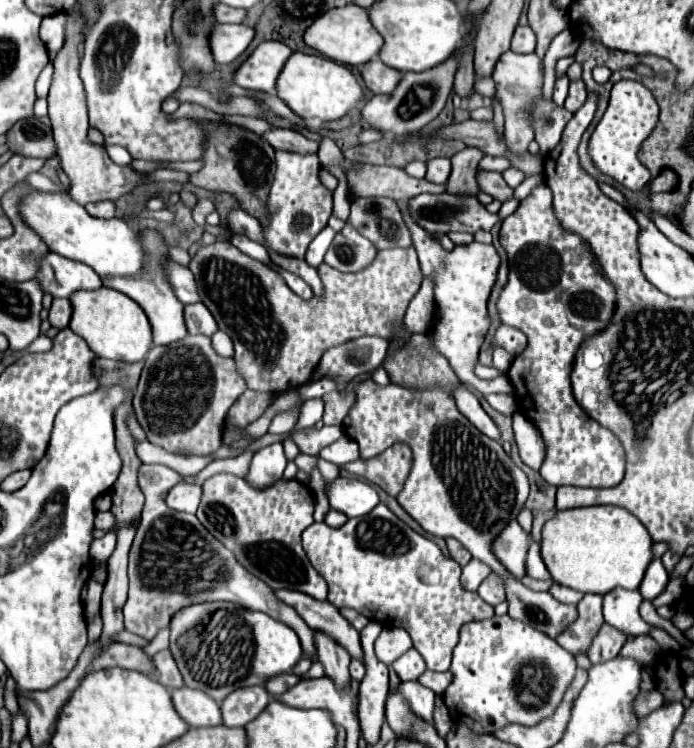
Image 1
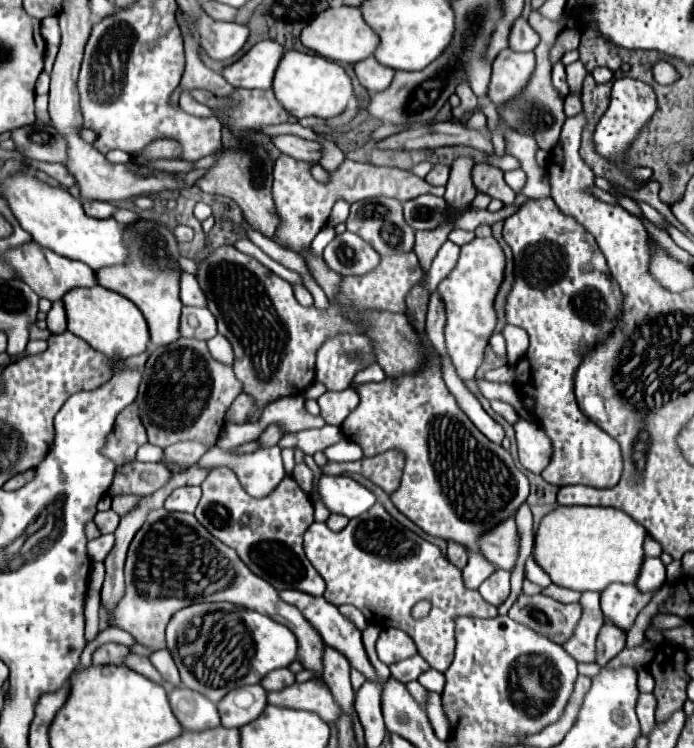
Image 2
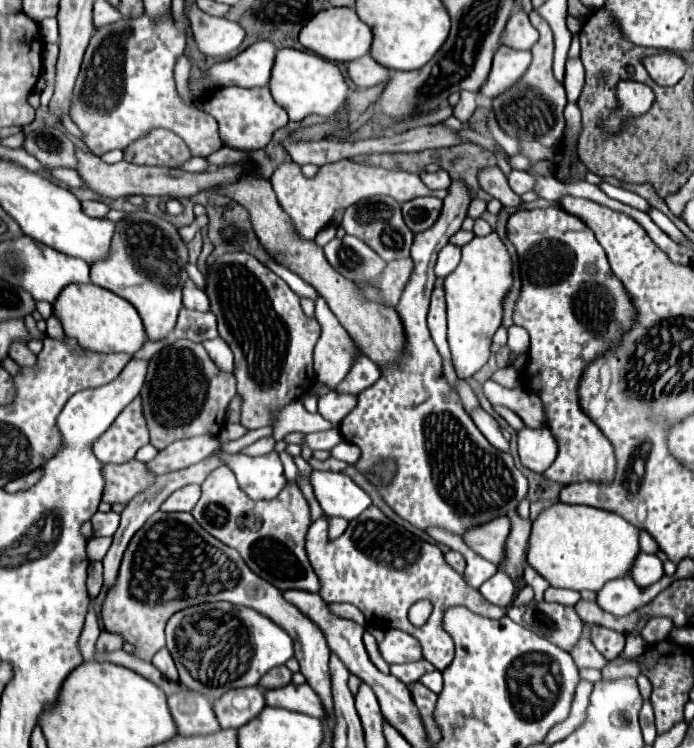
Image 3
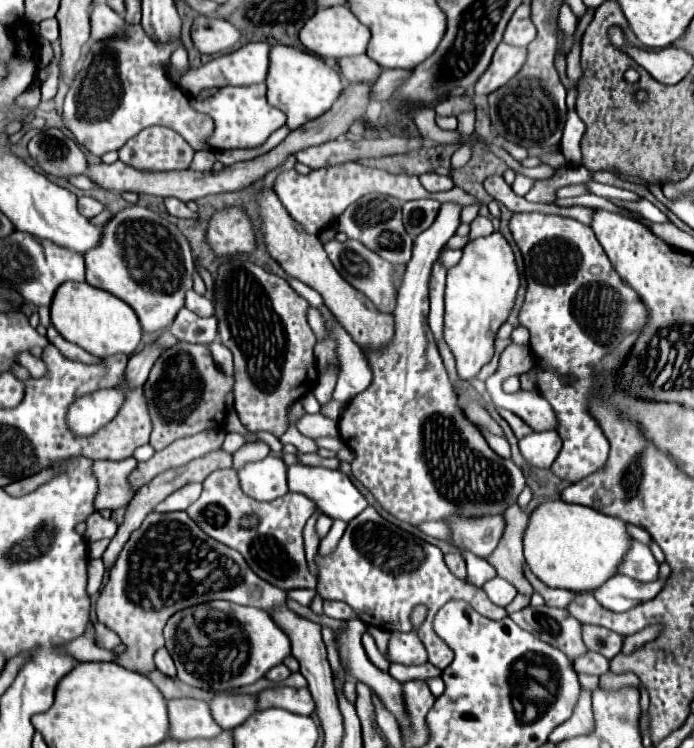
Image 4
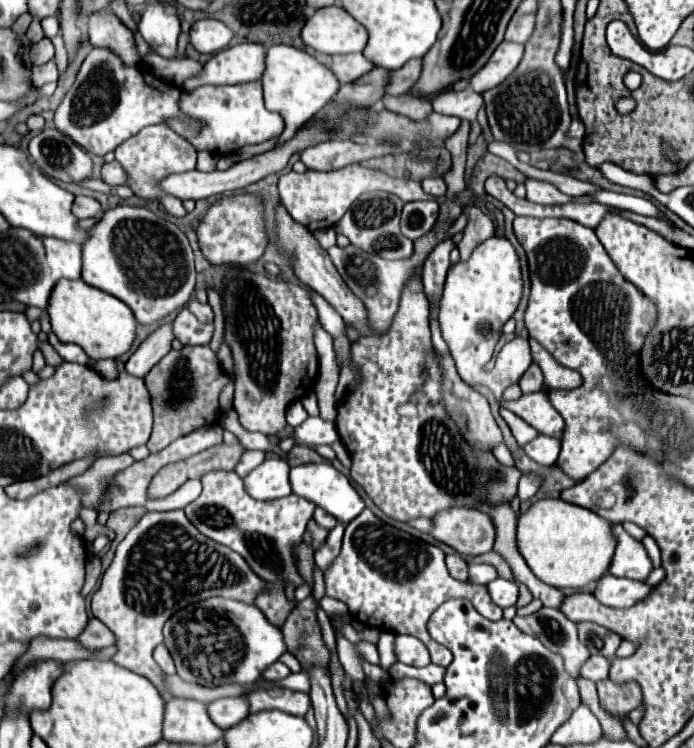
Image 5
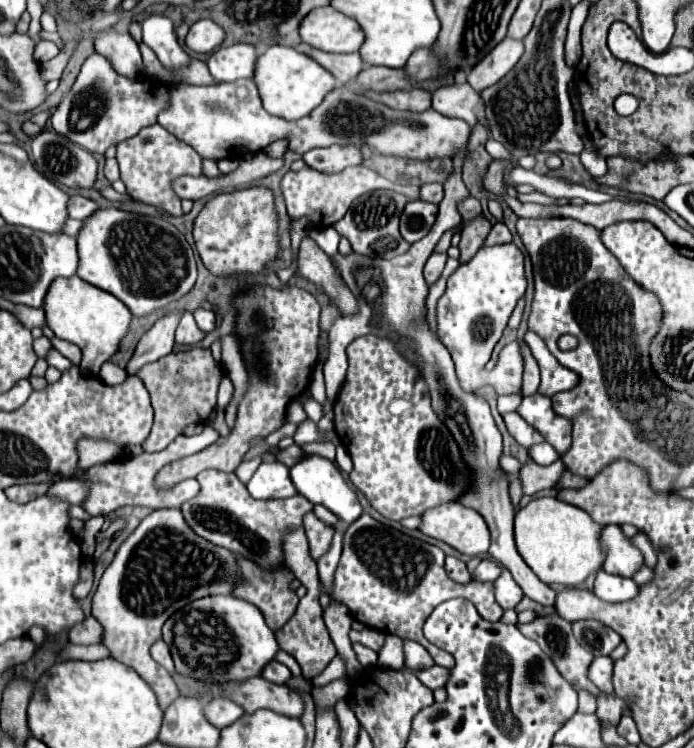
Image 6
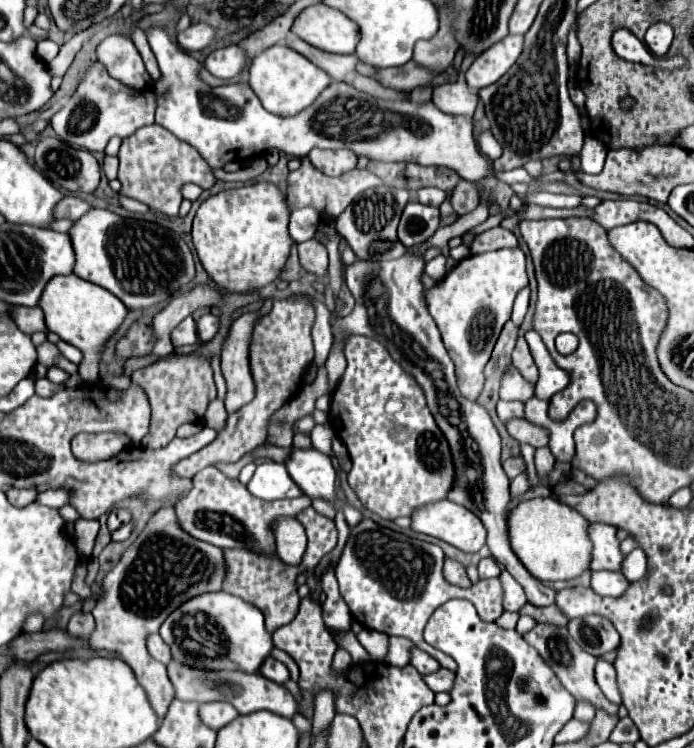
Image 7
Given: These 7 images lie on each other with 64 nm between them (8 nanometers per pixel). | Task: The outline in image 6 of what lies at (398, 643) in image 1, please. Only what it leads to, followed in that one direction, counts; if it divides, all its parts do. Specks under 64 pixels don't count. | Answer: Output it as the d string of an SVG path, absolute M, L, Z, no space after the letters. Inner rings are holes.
M404 640L404 654L406 654L406 666L412 668L412 670L424 670L424 668L432 668L434 666L432 656L418 642Z

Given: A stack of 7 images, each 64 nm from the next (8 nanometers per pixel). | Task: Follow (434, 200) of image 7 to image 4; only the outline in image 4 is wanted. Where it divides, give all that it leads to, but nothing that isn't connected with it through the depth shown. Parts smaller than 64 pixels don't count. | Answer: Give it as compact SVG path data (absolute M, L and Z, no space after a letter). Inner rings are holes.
M434 172L422 174L420 182L428 192L442 192L442 190L450 190L454 186L450 176L442 176L442 174L434 174Z

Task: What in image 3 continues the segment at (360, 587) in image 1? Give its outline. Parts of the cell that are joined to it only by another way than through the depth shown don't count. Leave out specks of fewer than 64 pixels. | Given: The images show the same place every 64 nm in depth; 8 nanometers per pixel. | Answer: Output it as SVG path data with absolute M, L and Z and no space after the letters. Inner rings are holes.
M370 506L358 518L354 518L348 524L346 532L334 542L328 540L328 518L316 520L310 526L308 534L306 534L306 552L308 552L310 564L312 564L318 580L320 580L320 592L318 594L322 596L324 602L328 602L328 604L332 604L332 602L354 604L356 608L360 608L360 612L364 612L364 618L366 618L368 626L380 628L384 632L390 630L390 628L398 628L398 630L404 630L404 632L408 632L408 634L412 634L412 636L416 636L420 640L422 650L424 650L424 660L428 660L436 668L436 672L430 672L430 674L422 676L420 682L424 686L428 686L432 692L436 692L436 694L440 694L440 690L442 690L442 674L440 672L454 660L452 638L442 630L444 610L448 610L450 606L466 606L468 610L472 610L476 614L482 614L486 618L502 618L502 616L506 616L504 608L490 604L476 588L468 586L464 582L464 578L446 564L444 554L440 552L440 548L436 544L428 544L422 538L418 538L418 536L410 534L408 530L400 528L398 524L388 520L376 506ZM418 600L430 600L432 606L434 606L428 622L422 628L414 628L410 624L410 620L408 620L408 610Z

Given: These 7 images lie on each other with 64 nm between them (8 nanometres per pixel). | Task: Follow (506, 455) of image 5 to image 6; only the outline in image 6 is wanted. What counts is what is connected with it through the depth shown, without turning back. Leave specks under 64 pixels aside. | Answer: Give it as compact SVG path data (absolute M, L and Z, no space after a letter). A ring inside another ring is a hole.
M502 456L502 458L500 458L500 466L502 466L504 472L514 474L514 476L518 476L518 472L520 472L520 468L522 468L520 460L516 460L516 458L512 458L512 456Z

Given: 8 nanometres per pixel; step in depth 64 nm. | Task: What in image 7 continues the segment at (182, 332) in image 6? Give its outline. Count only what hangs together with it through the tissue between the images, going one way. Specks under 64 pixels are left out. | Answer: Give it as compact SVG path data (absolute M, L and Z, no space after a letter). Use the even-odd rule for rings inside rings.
M192 316L184 318L174 330L172 330L172 346L178 348L178 346L188 346L188 344L194 344L196 342L196 322Z

